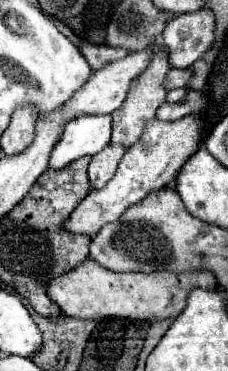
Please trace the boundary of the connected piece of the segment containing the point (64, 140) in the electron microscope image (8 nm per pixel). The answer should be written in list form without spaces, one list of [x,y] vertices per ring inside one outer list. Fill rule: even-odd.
[[[83,114],[67,120],[63,134],[51,150],[49,168],[61,170],[81,156],[93,156],[111,140],[111,114]]]

